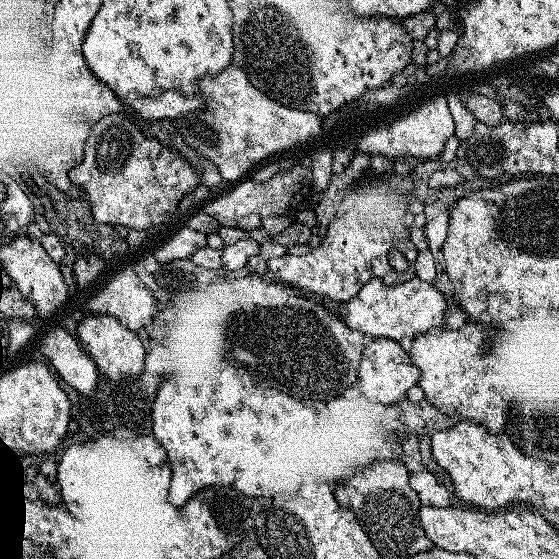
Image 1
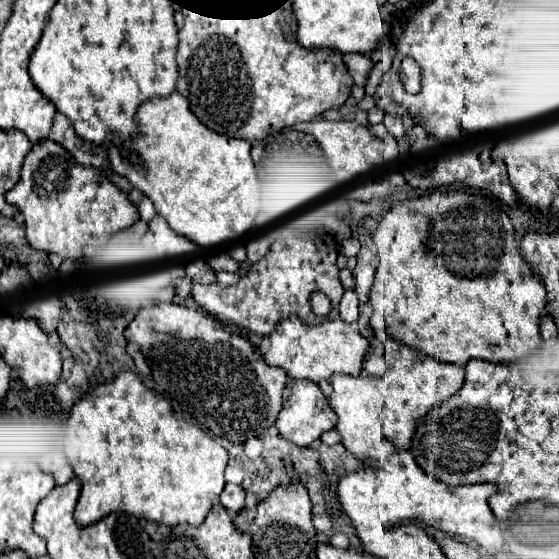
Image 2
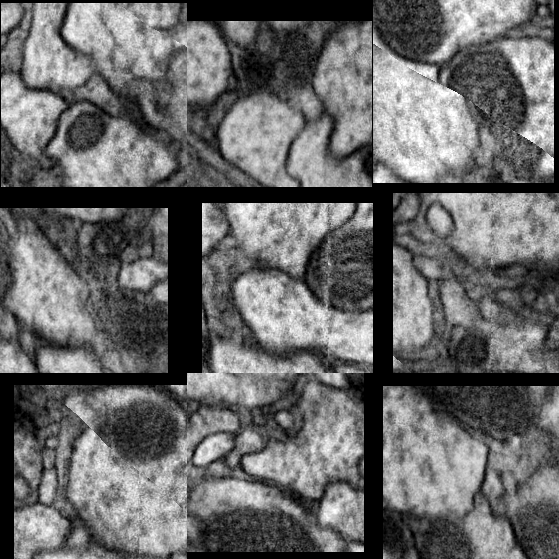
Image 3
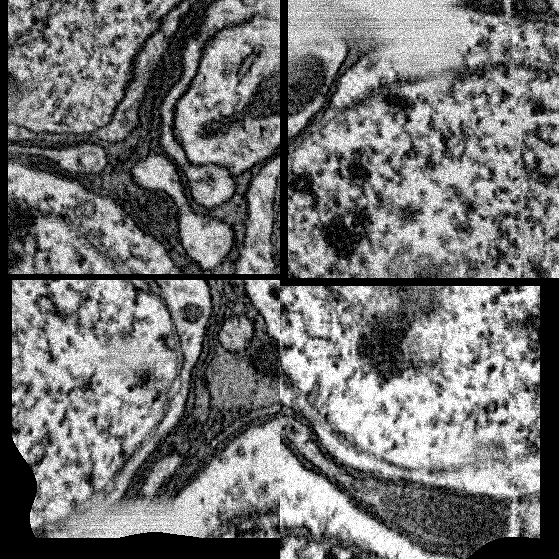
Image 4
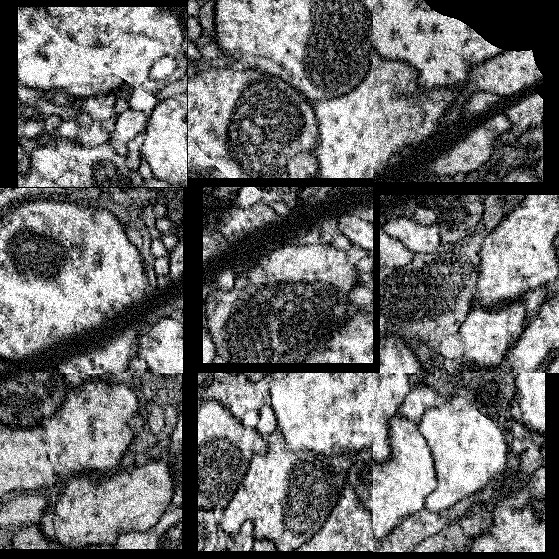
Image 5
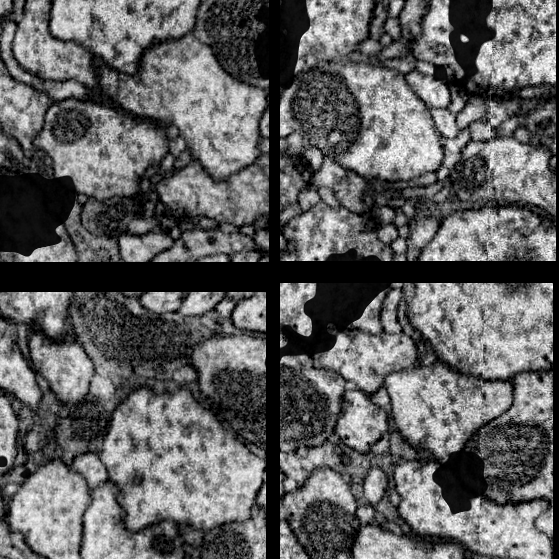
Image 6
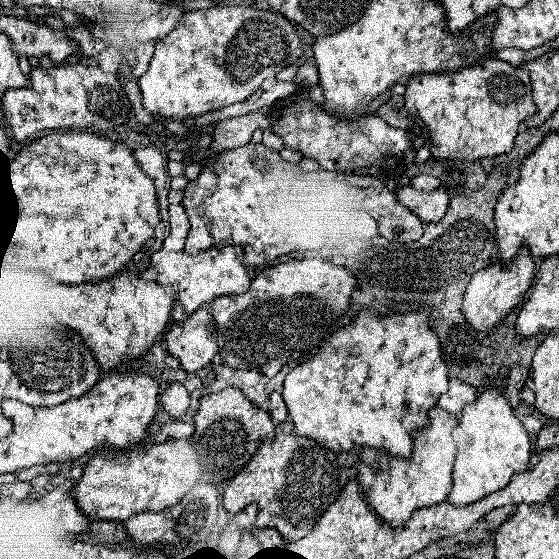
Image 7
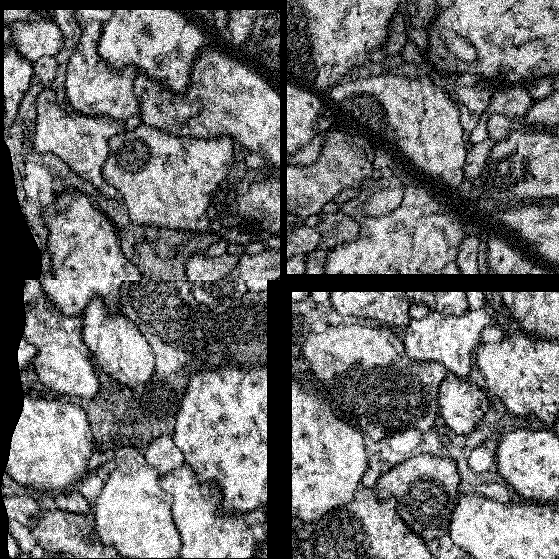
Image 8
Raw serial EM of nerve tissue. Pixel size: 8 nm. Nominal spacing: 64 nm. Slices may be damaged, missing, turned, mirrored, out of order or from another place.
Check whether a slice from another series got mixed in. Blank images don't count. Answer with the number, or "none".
4

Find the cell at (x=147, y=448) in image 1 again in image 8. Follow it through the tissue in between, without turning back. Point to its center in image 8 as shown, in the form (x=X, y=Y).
(x=162, y=453)

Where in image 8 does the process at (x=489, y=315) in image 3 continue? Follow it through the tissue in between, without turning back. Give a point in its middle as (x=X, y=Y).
(x=500, y=126)

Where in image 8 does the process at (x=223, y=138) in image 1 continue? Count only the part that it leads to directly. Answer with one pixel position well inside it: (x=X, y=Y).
(x=233, y=92)

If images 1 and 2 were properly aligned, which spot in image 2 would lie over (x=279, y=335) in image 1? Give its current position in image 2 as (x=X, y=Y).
(x=198, y=368)

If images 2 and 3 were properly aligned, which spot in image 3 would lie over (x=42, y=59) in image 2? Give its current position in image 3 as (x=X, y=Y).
(x=75, y=24)

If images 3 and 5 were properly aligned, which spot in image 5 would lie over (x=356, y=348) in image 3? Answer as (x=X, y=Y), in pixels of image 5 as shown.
(x=23, y=476)

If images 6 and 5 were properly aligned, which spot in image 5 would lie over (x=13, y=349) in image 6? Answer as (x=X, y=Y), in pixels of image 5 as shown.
(x=542, y=310)

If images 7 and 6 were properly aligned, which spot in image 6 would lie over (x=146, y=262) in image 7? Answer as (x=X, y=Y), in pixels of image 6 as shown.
(x=418, y=347)

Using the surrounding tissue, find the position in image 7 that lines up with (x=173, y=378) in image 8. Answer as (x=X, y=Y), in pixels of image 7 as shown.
(x=447, y=315)

